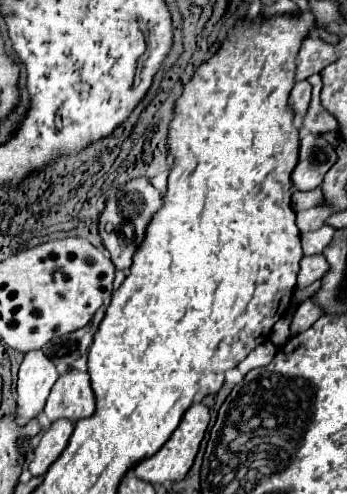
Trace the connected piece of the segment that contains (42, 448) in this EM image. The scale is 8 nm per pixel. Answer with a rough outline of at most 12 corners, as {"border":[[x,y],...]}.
{"border":[[57,420],[33,450],[31,476],[47,468],[65,450],[73,424]]}

